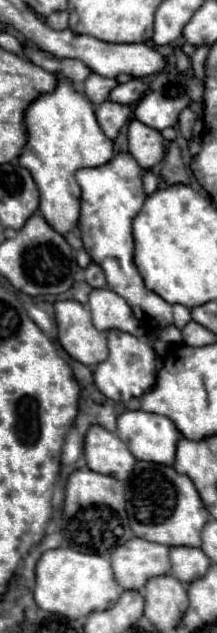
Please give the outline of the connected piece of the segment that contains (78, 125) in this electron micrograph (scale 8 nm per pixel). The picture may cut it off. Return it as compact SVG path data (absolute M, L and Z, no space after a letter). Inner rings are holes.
M59 77L57 89L41 95L25 113L29 139L19 157L19 165L27 167L37 183L41 193L39 213L61 235L67 235L79 225L81 191L75 181L75 173L79 169L101 167L113 159L113 143L101 131L91 105L93 103L69 79Z

